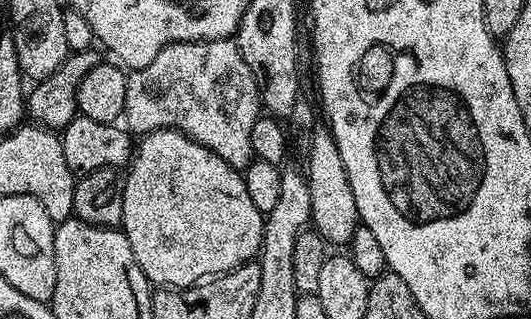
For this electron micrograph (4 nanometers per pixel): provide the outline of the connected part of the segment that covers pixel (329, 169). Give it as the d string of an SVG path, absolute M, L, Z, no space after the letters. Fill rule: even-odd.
M320 129L314 132L313 143L309 146L307 177L311 188L311 226L330 247L345 248L355 236L359 225L355 192L351 192L351 180L347 176L347 168L343 168L339 148L335 148L335 140L328 129Z

